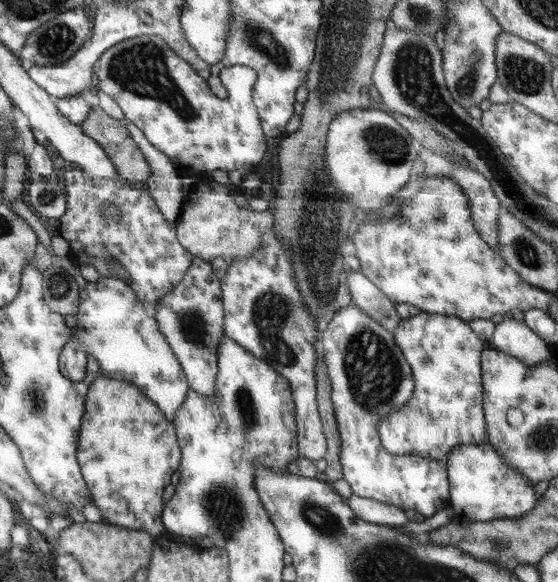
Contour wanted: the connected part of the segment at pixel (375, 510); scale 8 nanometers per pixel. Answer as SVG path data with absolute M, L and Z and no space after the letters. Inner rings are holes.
M352 495L347 498L350 508L362 520L370 521L372 524L379 524L389 527L400 527L409 522L408 517L401 508L392 504L382 504L377 500Z

